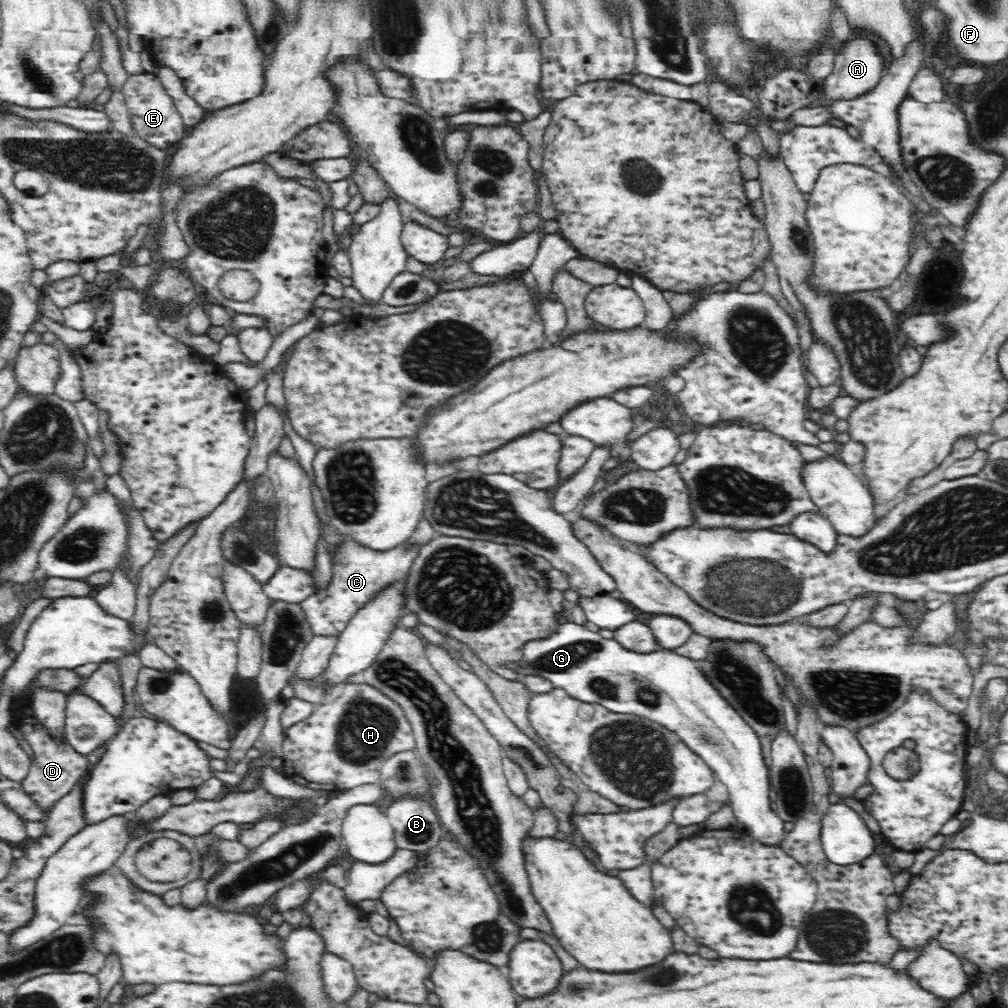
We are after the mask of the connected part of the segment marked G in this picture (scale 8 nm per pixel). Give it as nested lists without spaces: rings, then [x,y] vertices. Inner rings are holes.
[[[569,620],[559,624],[558,630],[543,639],[529,640],[520,650],[521,659],[512,664],[512,669],[517,672],[517,680],[524,681],[526,676],[539,676],[553,684],[553,688],[563,688],[572,698],[587,703],[604,704],[612,706],[608,710],[622,714],[640,714],[652,718],[658,724],[678,732],[686,744],[700,754],[707,767],[714,770],[720,780],[728,786],[732,809],[738,822],[750,832],[751,838],[760,843],[778,845],[785,837],[784,823],[771,804],[769,766],[761,750],[761,741],[753,728],[740,716],[732,705],[722,698],[712,684],[702,676],[698,670],[697,661],[690,657],[680,656],[670,649],[660,648],[656,652],[639,653],[628,648],[618,646],[616,639],[606,639],[600,633],[592,632],[588,628],[574,624]]]

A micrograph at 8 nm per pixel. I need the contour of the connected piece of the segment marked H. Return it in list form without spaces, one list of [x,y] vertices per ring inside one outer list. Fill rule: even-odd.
[[[347,683],[339,698],[328,704],[316,706],[312,716],[284,731],[286,739],[282,746],[282,759],[284,759],[282,773],[304,788],[347,791],[360,785],[379,782],[382,768],[388,759],[394,754],[416,749],[413,730],[403,710],[388,696],[384,696],[369,684]]]

